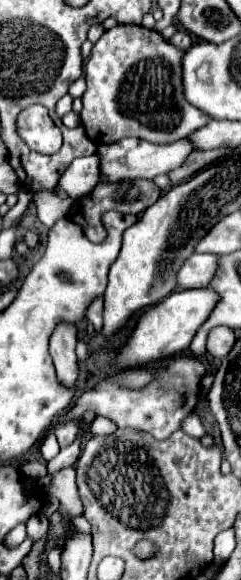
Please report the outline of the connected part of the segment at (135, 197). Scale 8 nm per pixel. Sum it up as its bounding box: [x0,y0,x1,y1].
[69,180,161,242]

